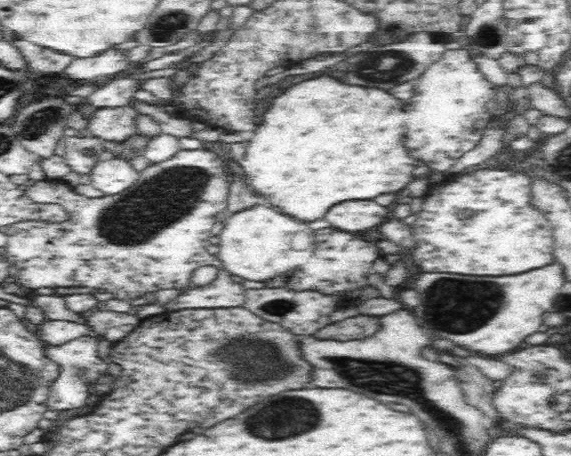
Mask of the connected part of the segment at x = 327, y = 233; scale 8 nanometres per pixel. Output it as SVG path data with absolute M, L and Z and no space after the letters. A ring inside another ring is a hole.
M323 229L315 233L315 255L307 263L307 267L297 269L287 287L321 287L321 291L353 291L365 283L365 277L373 263L382 256L374 241L361 241L355 235L345 235L341 231ZM357 259L357 261L353 261Z

